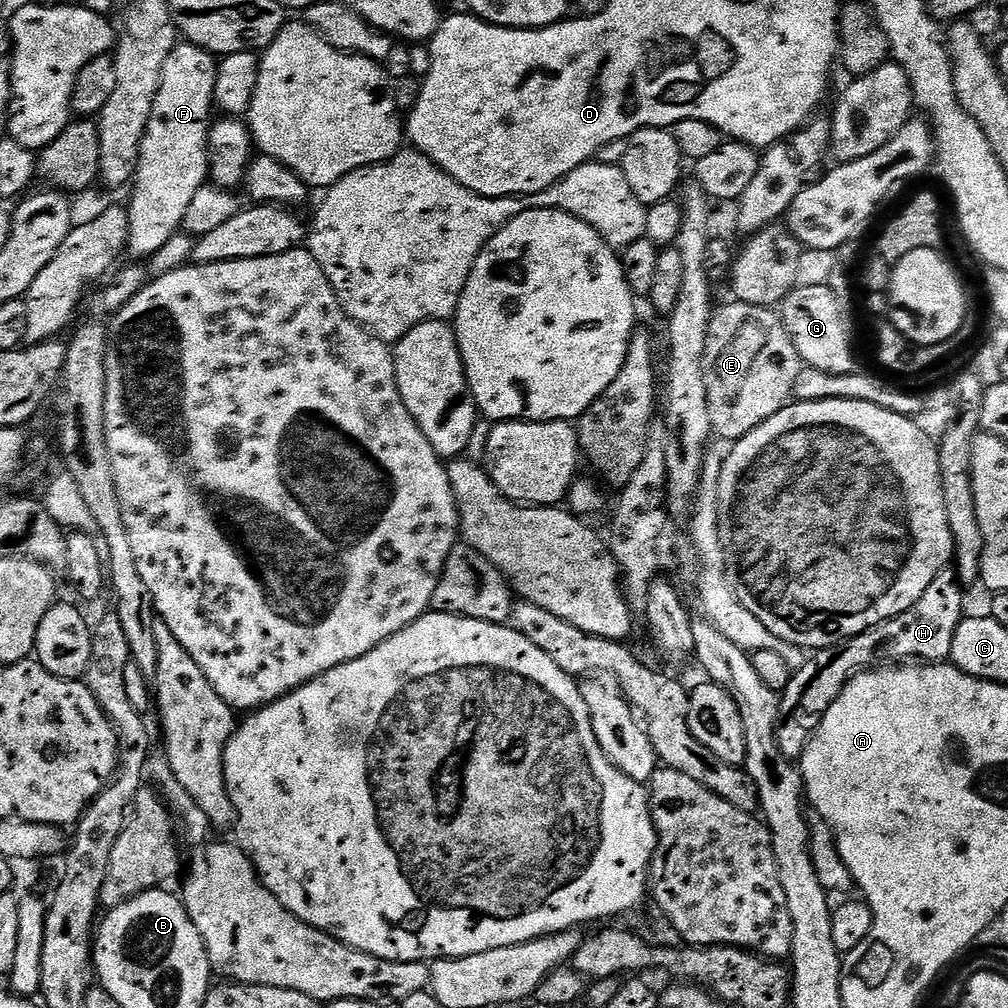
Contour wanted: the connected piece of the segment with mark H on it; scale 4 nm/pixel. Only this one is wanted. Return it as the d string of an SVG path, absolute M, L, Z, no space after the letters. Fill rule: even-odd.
M945 570L926 586L926 594L893 620L883 620L878 626L867 628L843 644L821 648L809 655L806 666L795 669L792 680L780 696L780 717L776 723L776 741L787 760L799 761L809 742L806 735L814 728L814 721L823 716L829 706L842 694L845 684L859 672L873 668L896 666L901 662L944 662L951 654L955 628L965 618L964 592L955 571Z

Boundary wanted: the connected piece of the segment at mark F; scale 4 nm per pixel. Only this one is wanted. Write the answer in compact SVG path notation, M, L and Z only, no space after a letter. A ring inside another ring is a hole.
M187 42L177 43L173 52L166 58L166 64L162 68L161 86L158 87L157 97L154 98L153 113L150 114L149 124L145 127L145 136L141 140L140 148L140 161L137 162L137 168L135 172L134 181L132 184L132 198L128 202L128 236L127 236L127 253L133 259L146 260L151 258L154 253L162 248L170 240L170 238L179 233L179 230L183 227L185 216L188 212L188 208L196 196L196 192L205 185L205 182L210 176L210 161L208 158L208 129L210 127L210 121L213 119L212 112L214 113L214 101L212 95L214 94L214 82L216 81L216 66L218 60L213 53L208 52L205 48L199 48L197 44L190 44Z

